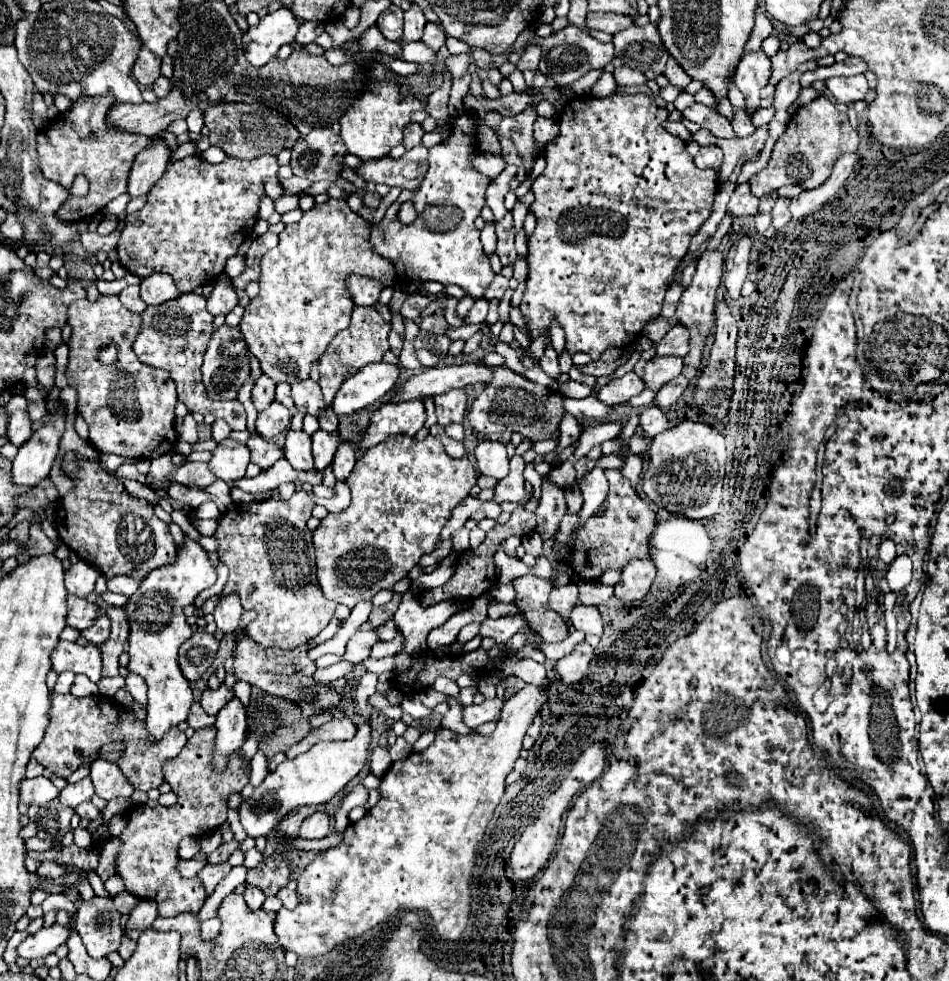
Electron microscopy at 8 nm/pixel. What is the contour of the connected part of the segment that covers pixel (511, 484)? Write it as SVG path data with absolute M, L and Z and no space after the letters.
M512 457L510 459L510 473L498 481L494 489L494 503L504 503L504 501L522 501L526 497L524 489L524 471L526 461L522 457Z

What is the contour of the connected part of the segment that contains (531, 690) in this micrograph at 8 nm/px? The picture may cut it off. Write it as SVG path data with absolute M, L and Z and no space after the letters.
M542 683L542 685L524 685L518 693L514 693L512 697L506 699L504 707L502 707L502 719L498 721L498 727L494 729L494 733L490 735L478 735L478 733L468 733L468 735L460 735L460 733L454 733L446 727L438 727L436 729L436 739L430 747L426 747L424 751L420 753L412 753L408 755L406 759L402 759L400 763L392 763L392 767L386 771L386 775L382 777L382 783L380 783L380 793L382 793L382 799L378 801L376 807L372 807L360 821L348 825L346 829L346 837L342 841L342 845L334 847L334 849L328 849L324 853L320 853L304 871L302 875L298 877L298 901L300 905L292 911L288 909L280 909L278 911L278 917L276 917L276 923L274 923L274 933L282 945L284 951L294 951L300 959L312 959L312 957L320 957L320 955L326 955L330 953L332 949L336 949L338 945L344 945L346 941L358 937L358 935L364 935L366 931L370 931L372 927L376 927L378 923L382 921L388 921L390 915L394 915L398 909L402 907L422 907L424 913L428 913L434 921L434 927L436 931L442 935L442 939L446 941L458 941L460 935L464 933L466 925L468 925L468 919L470 919L470 907L472 907L472 871L476 867L476 847L478 843L484 839L484 833L486 833L486 827L494 815L494 809L498 807L500 799L502 799L502 793L504 793L504 779L506 775L512 771L518 755L520 755L520 749L522 749L522 739L528 731L528 727L532 725L534 717L540 715L542 707L548 703L548 683Z

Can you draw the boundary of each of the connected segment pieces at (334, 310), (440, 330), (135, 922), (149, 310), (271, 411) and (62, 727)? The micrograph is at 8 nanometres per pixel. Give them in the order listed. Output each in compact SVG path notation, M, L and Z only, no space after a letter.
M330 199L328 203L314 205L310 211L306 211L300 223L286 225L286 229L280 233L278 247L270 249L260 259L260 295L246 307L240 321L240 331L244 333L252 355L260 361L262 373L266 373L276 383L294 383L298 379L306 379L310 373L310 363L318 361L330 339L350 325L354 303L344 287L344 279L350 273L360 273L372 279L380 279L384 285L394 285L396 271L392 269L392 263L372 251L368 235L368 221L354 213L346 205L346 199Z
M437 310L433 315L425 317L420 324L422 330L432 331L438 335L445 335L449 327L444 318L444 310Z
M140 899L138 905L136 905L136 907L130 911L130 915L128 915L126 935L136 941L138 935L140 935L144 929L152 927L152 923L156 921L156 917L158 917L156 901L152 901L152 899Z
M182 293L176 299L170 299L168 303L156 305L156 307L146 307L142 313L142 331L134 343L134 353L142 363L162 367L166 369L176 387L178 387L178 399L188 407L190 413L200 413L200 415L214 415L222 417L228 421L232 427L230 437L246 443L250 434L246 429L246 411L244 405L236 401L226 403L214 403L214 399L208 399L208 393L204 391L204 383L200 379L200 363L204 357L204 347L210 341L212 335L212 313L206 309L206 297L198 293Z
M274 401L262 413L258 413L258 419L256 419L256 431L264 439L274 439L276 435L284 433L288 425L290 425L290 411L278 401Z
M52 693L52 709L50 709L50 725L46 729L46 735L42 739L42 743L34 749L32 757L44 765L44 769L50 775L56 777L70 777L82 763L96 759L98 749L104 743L116 741L116 739L126 739L128 743L140 743L146 737L144 731L144 723L136 721L132 715L128 715L124 711L124 707L120 707L120 713L116 707L112 707L112 703L108 699L100 699L100 697L82 697L76 699L70 693L66 695L58 695Z

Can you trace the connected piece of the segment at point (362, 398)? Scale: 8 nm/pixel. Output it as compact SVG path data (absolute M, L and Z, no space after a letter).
M384 361L362 367L356 375L348 377L338 389L332 401L334 413L350 415L364 407L370 407L394 387L398 375L400 375L400 367Z

